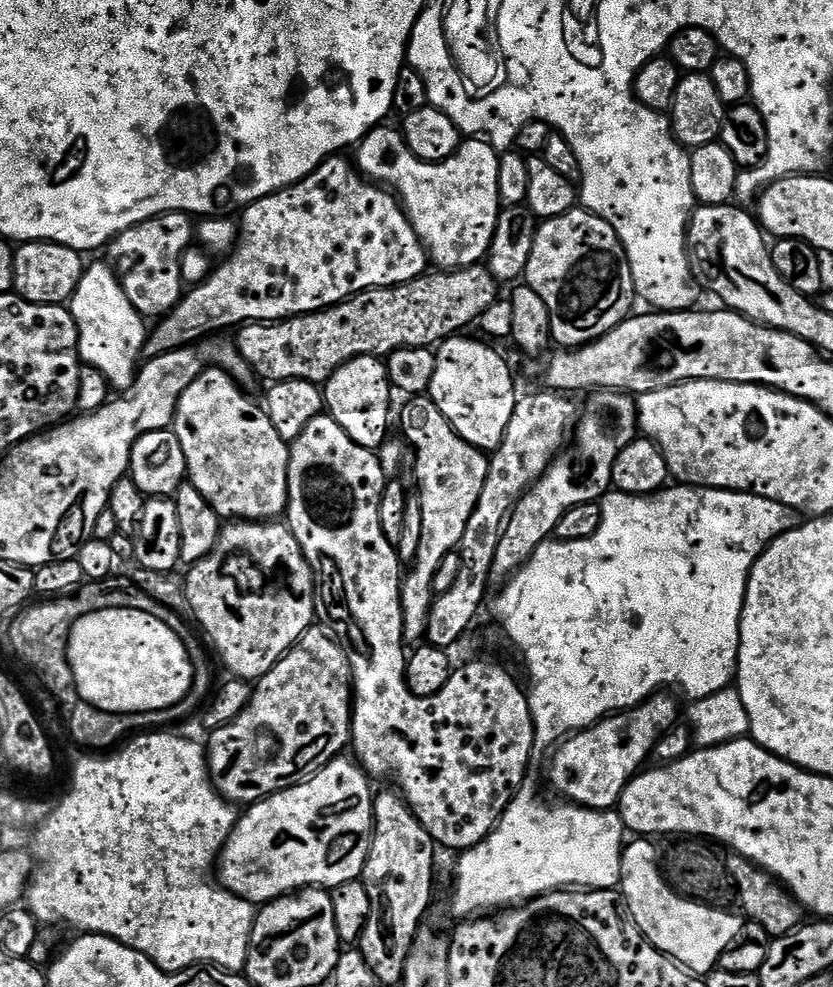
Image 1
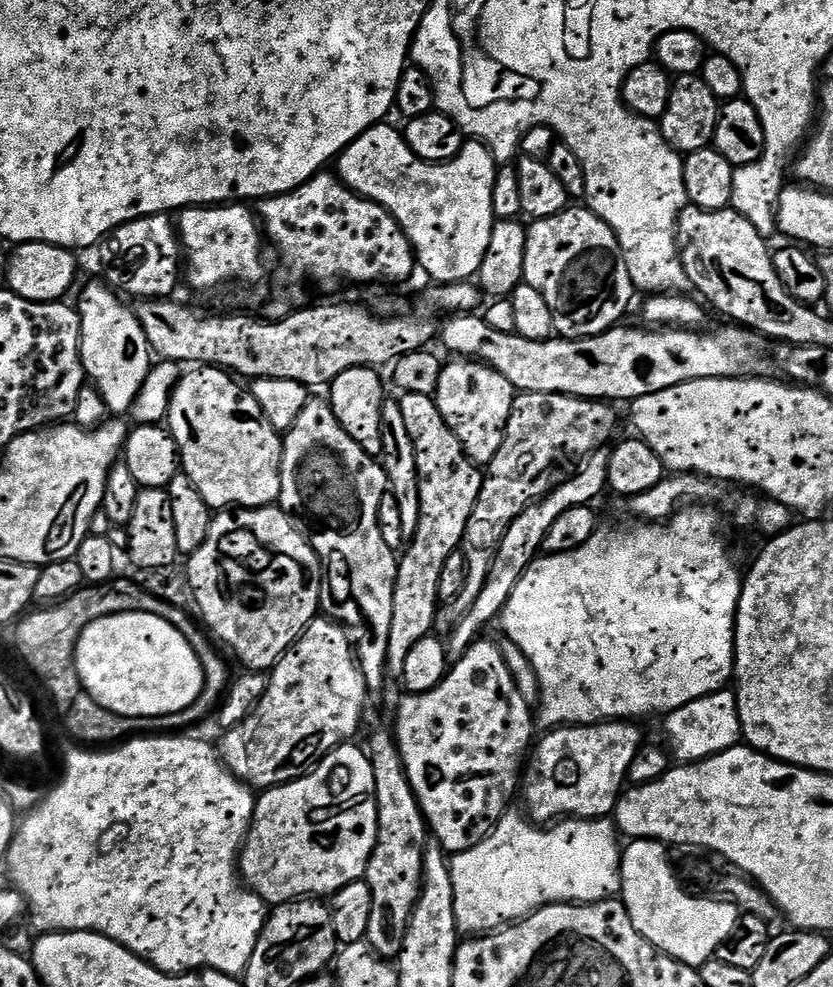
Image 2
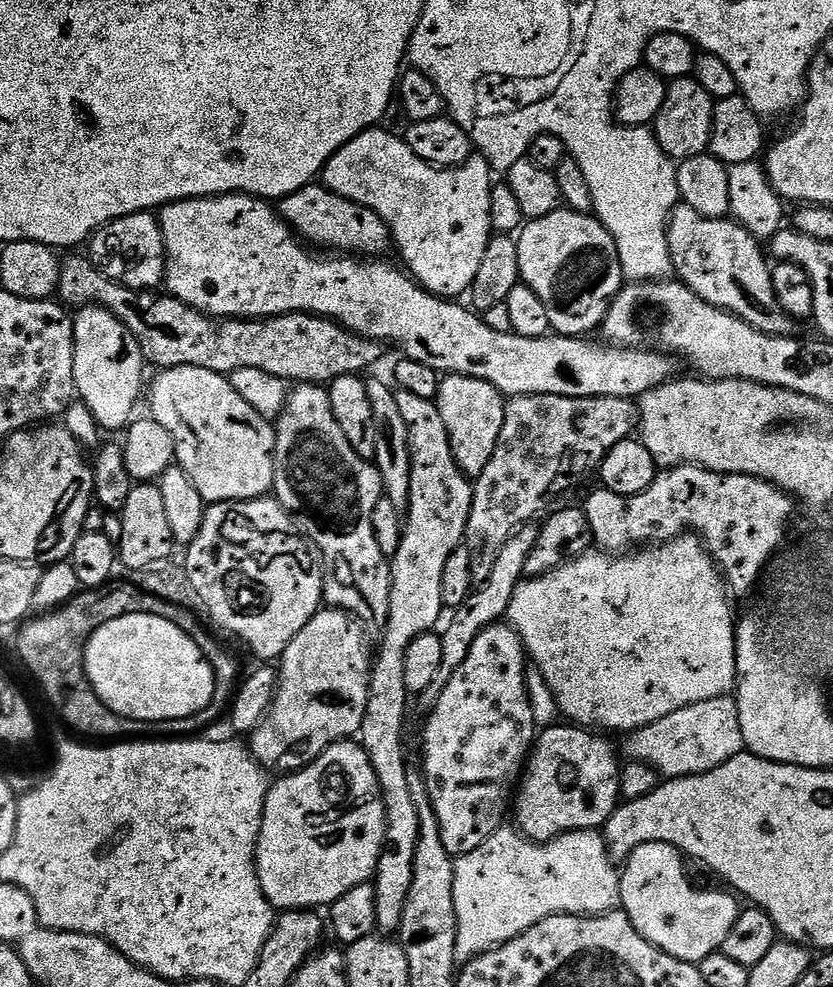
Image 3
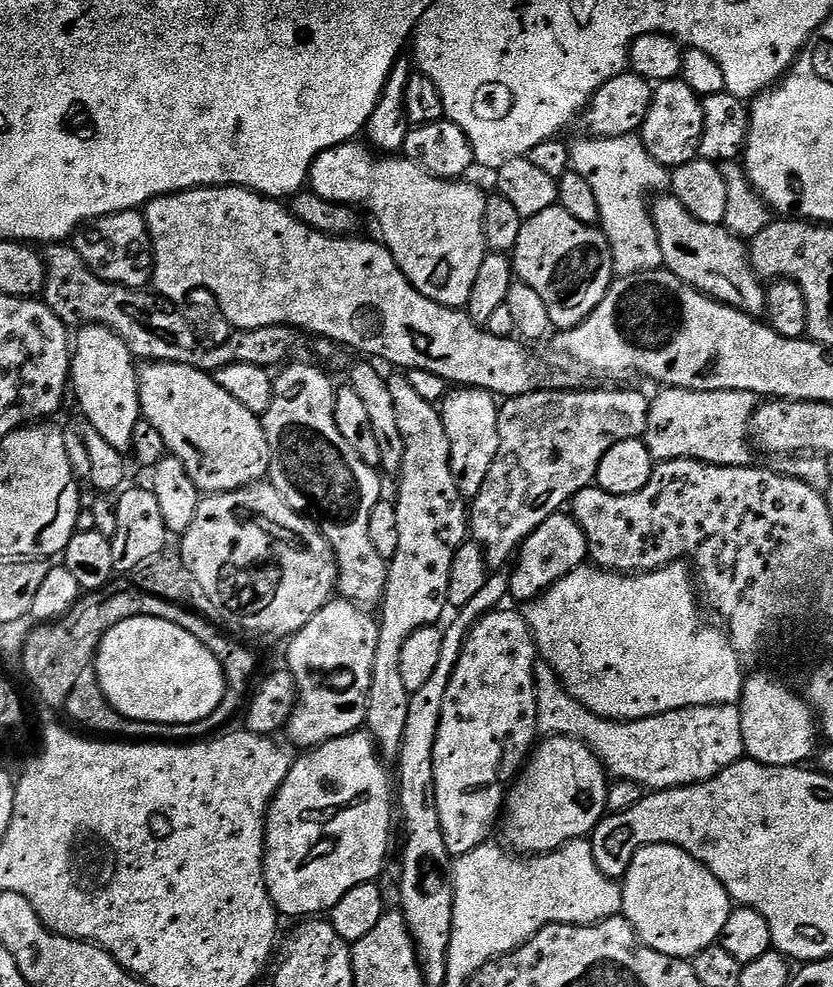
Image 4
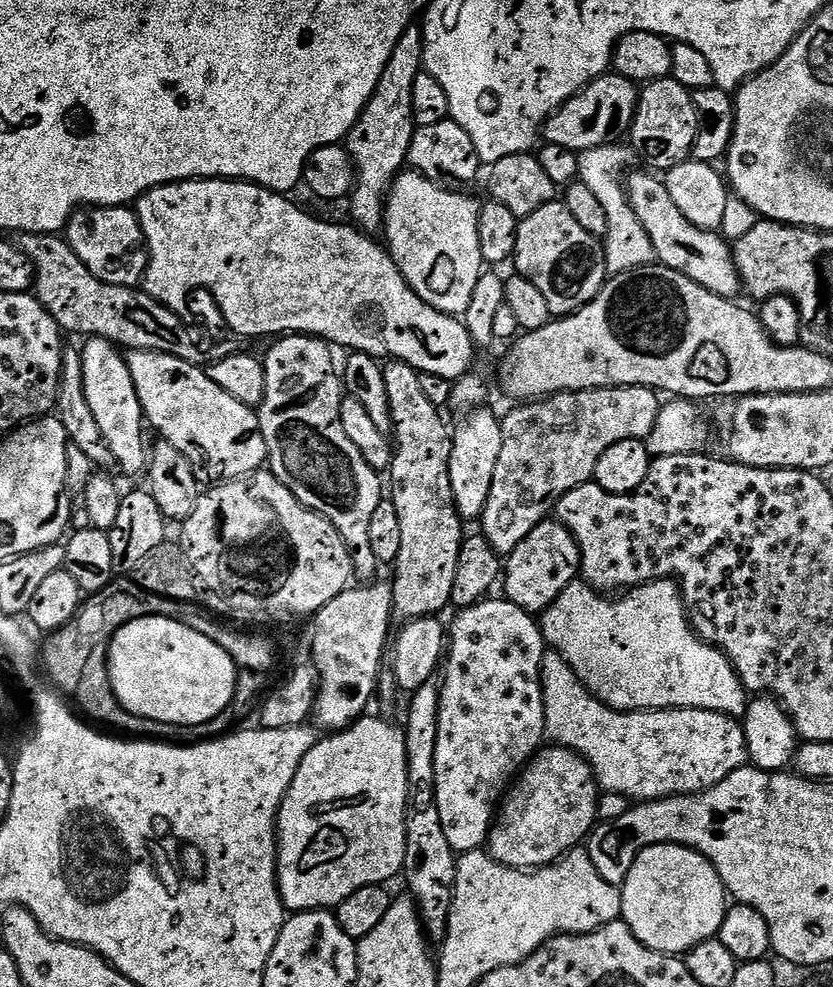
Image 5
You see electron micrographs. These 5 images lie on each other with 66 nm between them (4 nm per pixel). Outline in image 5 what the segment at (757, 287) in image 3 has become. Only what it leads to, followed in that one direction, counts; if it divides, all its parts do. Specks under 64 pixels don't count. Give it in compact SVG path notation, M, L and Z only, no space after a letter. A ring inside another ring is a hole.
M643 171L633 177L631 175L626 187L628 201L634 214L638 214L638 222L642 222L642 230L646 230L646 234L650 234L650 242L654 242L655 259L665 268L678 270L678 274L686 274L686 278L698 282L698 286L714 294L739 297L742 292L740 271L736 268L736 257L729 241L719 231L707 232L694 226L694 222L690 222L690 218L686 218L686 214L682 214L682 210L674 206L670 190L666 190L663 179L651 171Z

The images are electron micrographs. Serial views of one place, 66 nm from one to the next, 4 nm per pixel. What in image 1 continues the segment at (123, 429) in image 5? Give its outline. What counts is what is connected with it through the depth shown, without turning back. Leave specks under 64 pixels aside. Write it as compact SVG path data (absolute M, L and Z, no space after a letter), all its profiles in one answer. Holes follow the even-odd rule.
M89 263L85 267L72 295L70 311L78 330L81 361L98 370L98 374L106 378L109 389L126 390L136 381L149 329L144 328L145 317L132 305L130 298L126 298L126 290L122 290L115 267L111 263L103 263Z

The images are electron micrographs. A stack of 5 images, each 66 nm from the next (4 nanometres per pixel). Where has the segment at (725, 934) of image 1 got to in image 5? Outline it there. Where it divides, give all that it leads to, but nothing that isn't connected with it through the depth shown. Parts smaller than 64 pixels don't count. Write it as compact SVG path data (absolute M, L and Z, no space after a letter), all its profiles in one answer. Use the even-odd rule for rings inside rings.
M659 844L642 850L620 888L620 914L624 923L630 926L638 942L655 952L687 954L694 946L713 939L719 933L729 907L730 897L718 870L714 870L705 856L680 844Z

